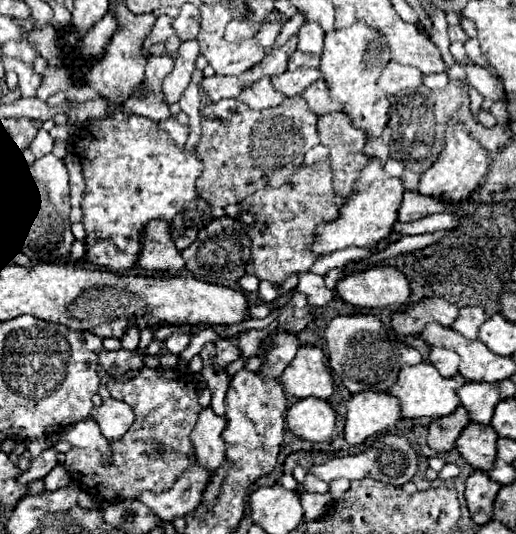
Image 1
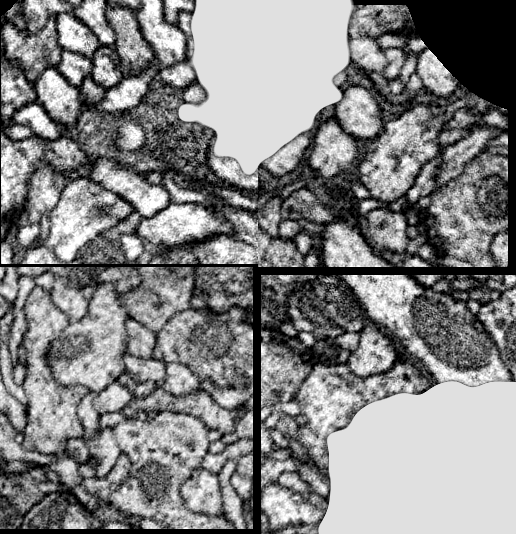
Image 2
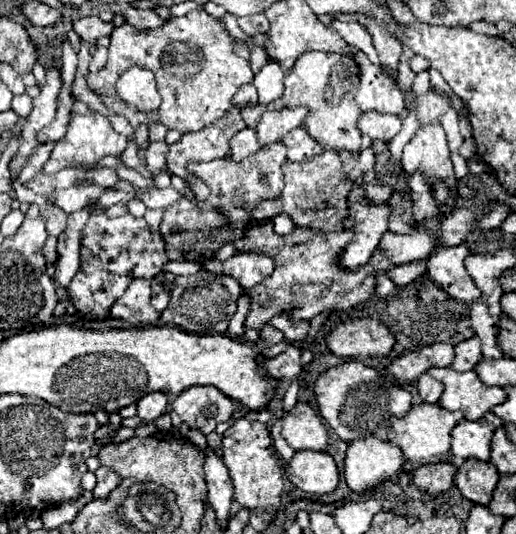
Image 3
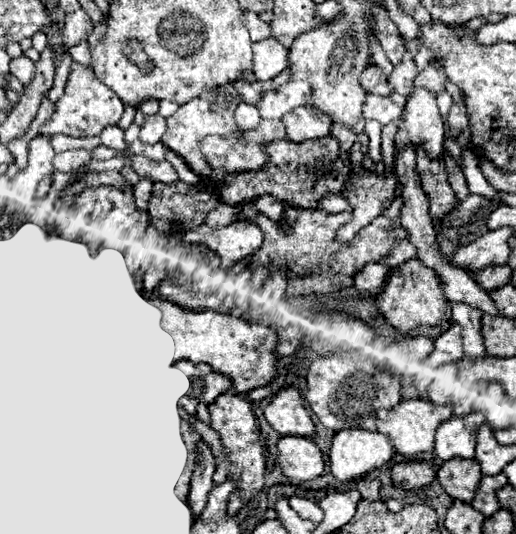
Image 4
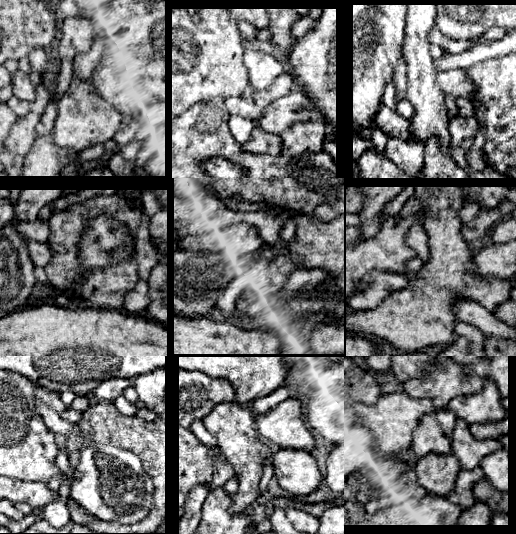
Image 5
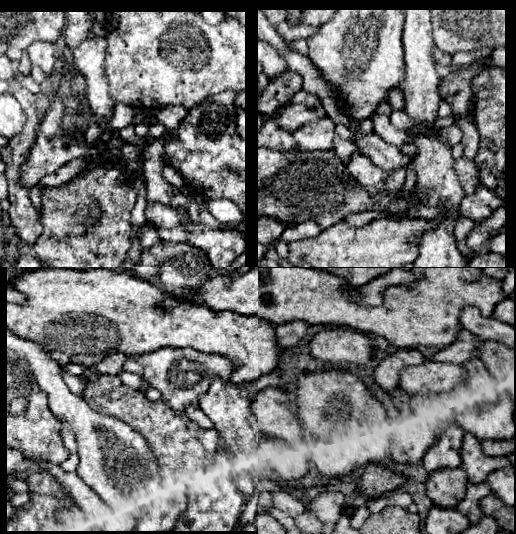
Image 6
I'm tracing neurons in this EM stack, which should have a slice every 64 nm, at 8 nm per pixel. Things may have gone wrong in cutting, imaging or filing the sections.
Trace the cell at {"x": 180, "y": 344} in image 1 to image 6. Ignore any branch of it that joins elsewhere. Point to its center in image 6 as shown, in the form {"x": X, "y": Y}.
{"x": 114, "y": 366}

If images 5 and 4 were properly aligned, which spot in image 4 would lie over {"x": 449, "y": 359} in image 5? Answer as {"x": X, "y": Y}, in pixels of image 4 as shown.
{"x": 458, "y": 365}

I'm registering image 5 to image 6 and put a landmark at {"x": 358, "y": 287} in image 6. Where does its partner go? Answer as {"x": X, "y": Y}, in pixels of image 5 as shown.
{"x": 360, "y": 295}

